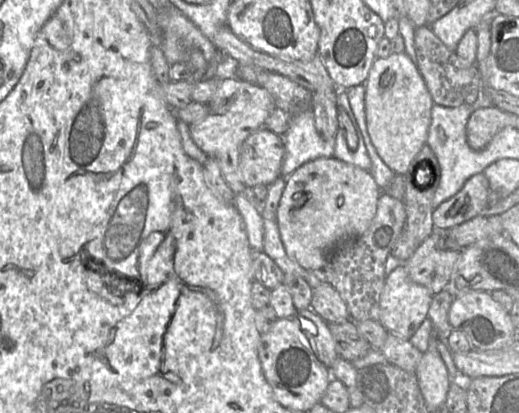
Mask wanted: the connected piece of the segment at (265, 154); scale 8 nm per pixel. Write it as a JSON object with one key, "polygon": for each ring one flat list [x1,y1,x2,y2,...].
{"polygon":[[266,127,251,133,242,144,239,158,239,170,246,187,269,186,281,177,284,155,282,136]]}

